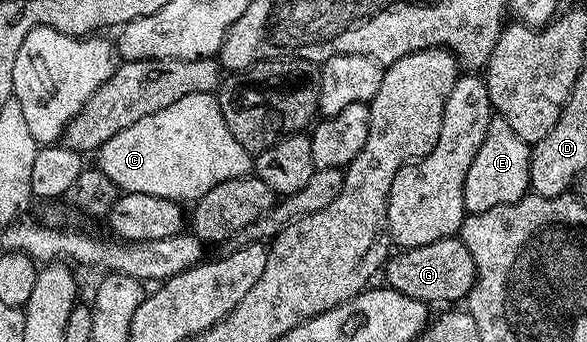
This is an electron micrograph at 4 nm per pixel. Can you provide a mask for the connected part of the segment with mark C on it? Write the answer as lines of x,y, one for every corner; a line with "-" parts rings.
192,93
191,95
183,95
183,99
179,99
179,103
171,103
171,107
163,107
163,111
155,111
155,115
146,115
143,119
139,119
139,123
131,123
131,127
123,127
123,131
119,131
119,135
111,135
111,139
107,139
107,143
103,143
103,147
97,150
95,154
96,168
103,171
103,175
107,175
107,179
111,179
111,183
115,183
118,190
127,193
142,193
143,195
159,195
159,199
171,199
178,203
195,203
203,195
207,195
207,191
211,191
211,187
215,187
219,183
227,183
227,179
235,179
236,177
246,176
254,168
255,161
247,150
243,147
243,143
239,143
239,139
235,139
235,135
231,135
231,131
227,127
227,119
223,119
223,111
221,105
217,101
213,93

